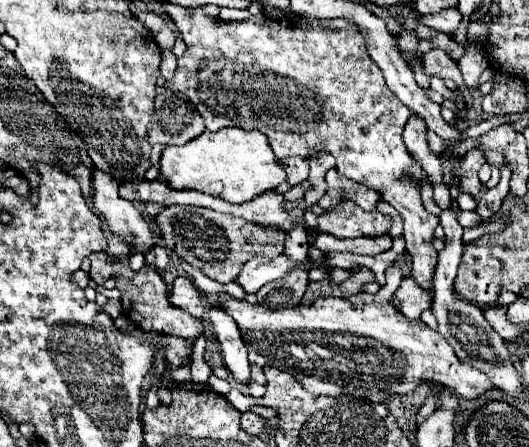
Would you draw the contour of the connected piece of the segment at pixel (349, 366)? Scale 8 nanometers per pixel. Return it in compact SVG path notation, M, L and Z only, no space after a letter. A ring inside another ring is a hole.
M399 264L387 268L387 284L377 294L357 294L349 300L319 298L311 306L295 306L269 310L251 306L231 294L205 294L207 302L227 312L239 326L241 338L247 344L251 378L265 384L265 366L293 374L297 382L315 398L355 396L375 404L385 404L393 396L407 396L419 384L443 384L465 400L477 400L493 388L493 382L477 368L463 364L447 340L427 328L421 320L401 316L391 304L397 292L403 270Z

